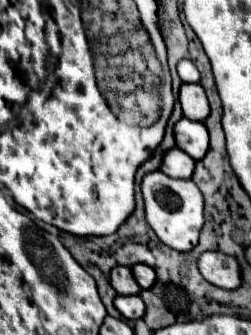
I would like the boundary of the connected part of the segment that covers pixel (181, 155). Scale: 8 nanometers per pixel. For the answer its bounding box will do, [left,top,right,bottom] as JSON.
[162,149,196,179]

